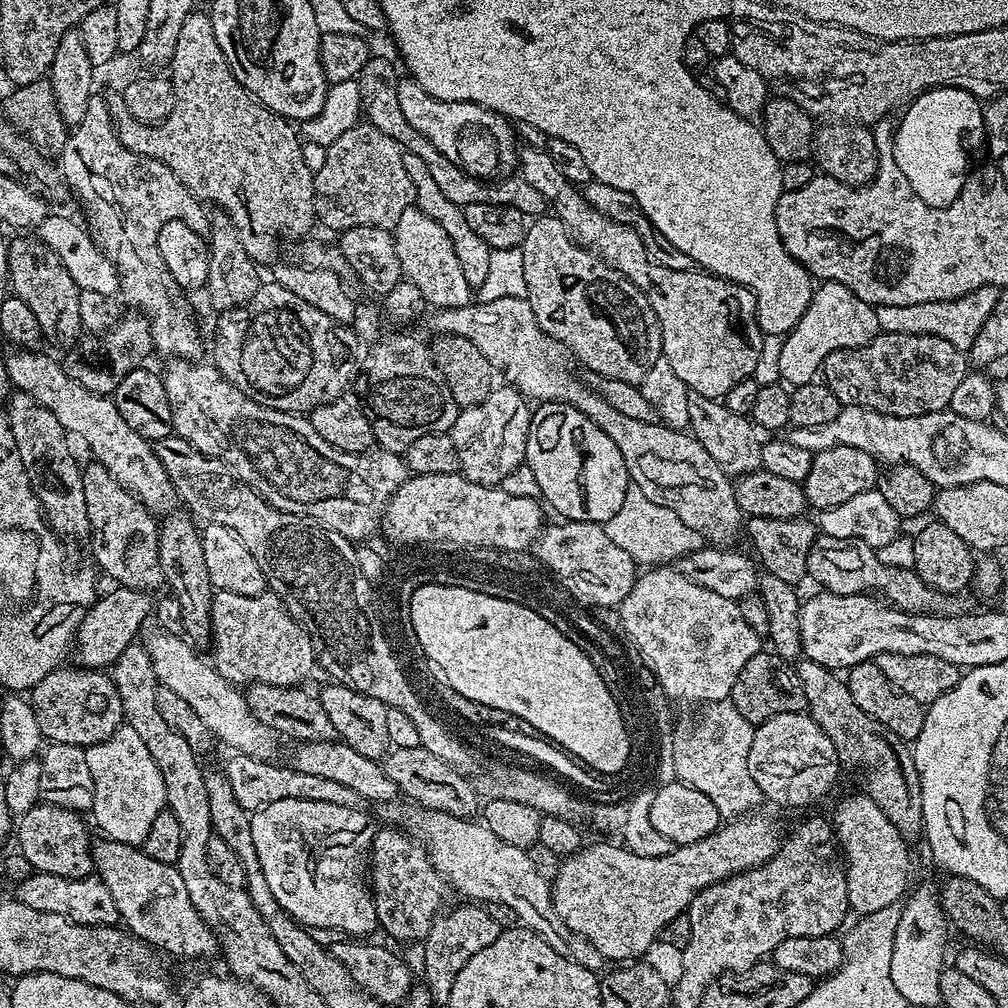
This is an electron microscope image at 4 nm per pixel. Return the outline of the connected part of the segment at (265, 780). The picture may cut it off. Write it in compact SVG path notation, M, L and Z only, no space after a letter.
M239 754L229 755L228 765L222 768L223 775L228 777L234 790L234 798L238 798L238 806L242 806L250 814L260 808L270 806L270 802L282 802L286 798L298 798L302 802L330 802L334 806L357 807L361 797L350 786L342 786L331 778L318 778L318 774L302 774L302 770L293 768L287 763L276 764L267 760L255 760L252 756Z

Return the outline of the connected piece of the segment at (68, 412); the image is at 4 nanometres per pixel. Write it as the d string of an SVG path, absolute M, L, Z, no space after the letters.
M12 350L2 362L8 371L11 387L42 402L42 406L62 422L65 432L88 444L89 450L96 455L93 456L95 463L106 466L116 481L127 492L136 495L149 512L168 514L176 508L176 487L170 482L155 447L126 426L126 418L122 418L115 399L94 394L86 390L86 386L78 386L78 382L66 374L63 363L57 357L55 360L47 356L44 350Z

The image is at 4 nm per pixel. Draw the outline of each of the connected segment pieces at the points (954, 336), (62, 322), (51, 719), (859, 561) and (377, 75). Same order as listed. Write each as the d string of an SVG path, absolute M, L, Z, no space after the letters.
M982 286L970 294L959 296L957 299L946 301L935 300L934 302L914 303L911 306L886 306L885 304L875 307L878 314L878 322L881 331L900 334L930 334L946 339L952 346L960 351L971 351L975 338L982 325L998 302L1001 289L994 286Z
M20 234L8 246L8 283L11 291L26 306L30 306L30 311L34 318L38 318L38 326L41 333L56 336L60 328L76 328L82 322L82 313L78 311L78 298L82 291L70 278L70 270L66 270L64 261L50 250L48 245L39 238L33 238L31 235Z
M61 666L46 674L42 682L30 689L30 703L45 741L85 749L110 738L124 724L122 698L118 698L118 690L107 671L71 667Z
M817 535L814 546L810 546L810 554L806 558L808 576L823 591L842 594L843 596L862 596L868 593L885 592L895 607L901 612L929 612L936 614L941 611L941 593L935 592L911 568L891 568L878 562L876 549L858 538L830 538Z
M380 54L373 55L372 59L366 62L366 66L362 66L358 79L363 119L400 144L404 152L418 154L418 158L426 162L426 167L430 170L434 182L442 189L442 194L450 198L450 202L461 206L474 202L514 206L514 210L522 210L526 218L539 218L545 215L544 196L538 194L538 190L534 190L534 186L530 186L530 182L526 182L523 176L513 174L495 182L478 180L475 176L469 176L451 155L445 154L433 141L420 133L419 127L410 119L409 113L402 111L398 106L398 90L402 80L401 77L396 77L396 68L390 61L383 60Z

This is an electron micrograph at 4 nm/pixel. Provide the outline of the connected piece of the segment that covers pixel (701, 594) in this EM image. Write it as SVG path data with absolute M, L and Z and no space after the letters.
M652 566L645 572L648 572L645 576L644 573L637 575L636 584L630 590L630 594L618 606L620 624L624 627L624 632L628 635L629 642L636 647L636 652L640 655L640 658L638 658L639 663L655 674L657 682L662 686L662 690L673 701L702 700L701 702L709 702L729 699L732 695L734 682L738 679L738 674L742 674L742 666L746 666L746 662L750 662L750 658L754 658L754 654L761 651L762 637L754 630L750 630L750 625L746 623L746 618L742 618L742 610L737 601L730 598L722 598L722 594L714 594L714 590L706 590L706 586L700 586L698 582L686 578L686 574L682 574L672 566Z

